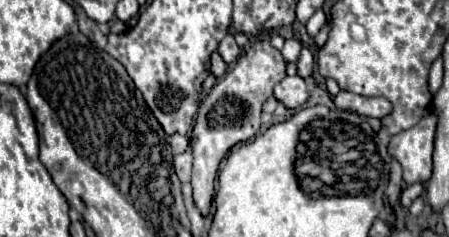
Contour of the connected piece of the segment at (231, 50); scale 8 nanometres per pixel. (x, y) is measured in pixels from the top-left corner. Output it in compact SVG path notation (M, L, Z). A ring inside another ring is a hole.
M227 34L221 42L219 42L219 54L223 56L223 60L227 62L227 64L233 64L239 56L241 56L241 48L237 46L237 42L235 42L235 38L233 38L233 34Z

